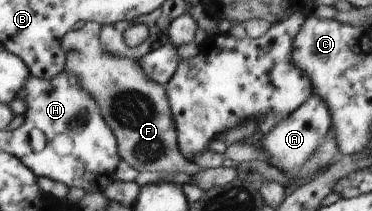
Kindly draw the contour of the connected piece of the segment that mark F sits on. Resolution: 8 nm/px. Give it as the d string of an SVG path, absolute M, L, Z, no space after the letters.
M86 21L83 24L81 29L73 29L63 36L64 69L69 75L75 75L81 87L97 101L101 115L115 134L122 161L139 172L197 175L204 168L187 161L177 147L177 132L169 109L166 86L157 85L143 75L143 69L135 59L121 57L112 51L107 53L98 40L98 31L102 27L99 22Z

